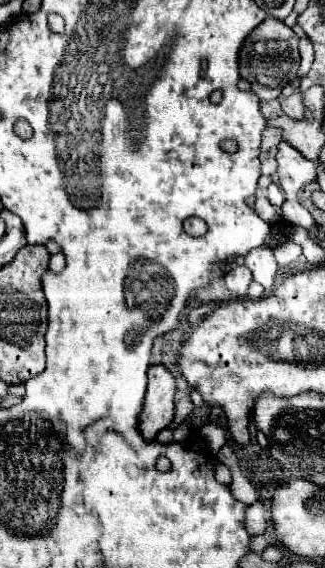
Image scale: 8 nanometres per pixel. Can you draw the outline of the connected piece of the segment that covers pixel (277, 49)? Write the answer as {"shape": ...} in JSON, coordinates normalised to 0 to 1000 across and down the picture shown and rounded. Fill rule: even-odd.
{"shape":[[[822,30],[797,48],[785,48],[735,86],[735,132],[772,150],[772,160],[803,178],[852,174],[883,146],[895,146],[920,121],[920,65],[871,37]]]}

